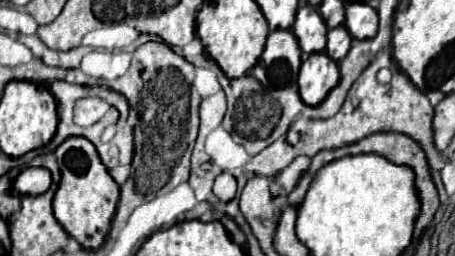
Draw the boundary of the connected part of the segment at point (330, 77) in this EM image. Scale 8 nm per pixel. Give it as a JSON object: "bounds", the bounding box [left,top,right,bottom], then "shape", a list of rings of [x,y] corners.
{"bounds":[299,52,339,106],"shape":[[[317,52],[309,56],[299,70],[299,94],[301,100],[309,106],[319,106],[327,94],[337,86],[339,70],[337,62],[333,62],[325,52]]]}

